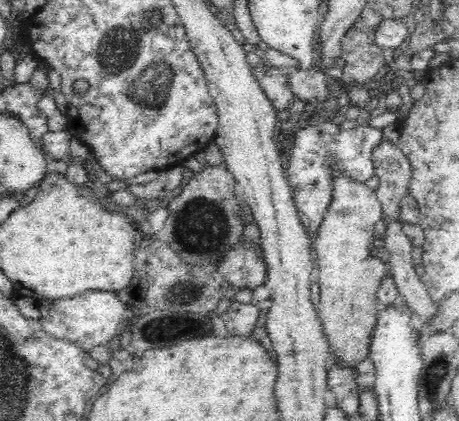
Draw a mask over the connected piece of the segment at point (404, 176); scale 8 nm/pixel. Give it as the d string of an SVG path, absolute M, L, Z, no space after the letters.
M382 139L381 143L373 150L373 161L375 166L375 175L379 178L379 186L375 190L378 201L381 203L383 216L392 221L401 222L401 206L402 198L406 192L409 192L409 184L411 178L411 164L408 157L402 150L395 146L392 142Z

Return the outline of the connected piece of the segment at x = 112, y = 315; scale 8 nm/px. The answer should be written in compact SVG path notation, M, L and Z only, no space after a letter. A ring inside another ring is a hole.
M86 291L72 298L52 299L40 303L40 324L42 331L57 339L67 340L88 352L98 345L119 337L120 326L126 304L117 293L108 291Z

